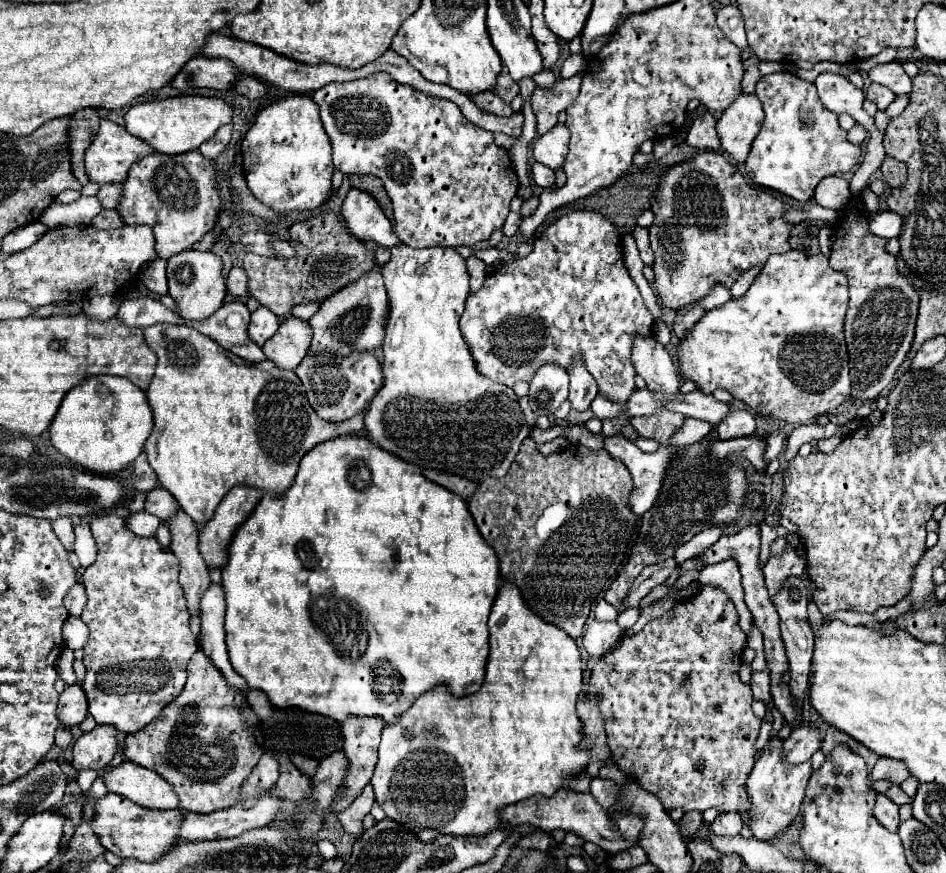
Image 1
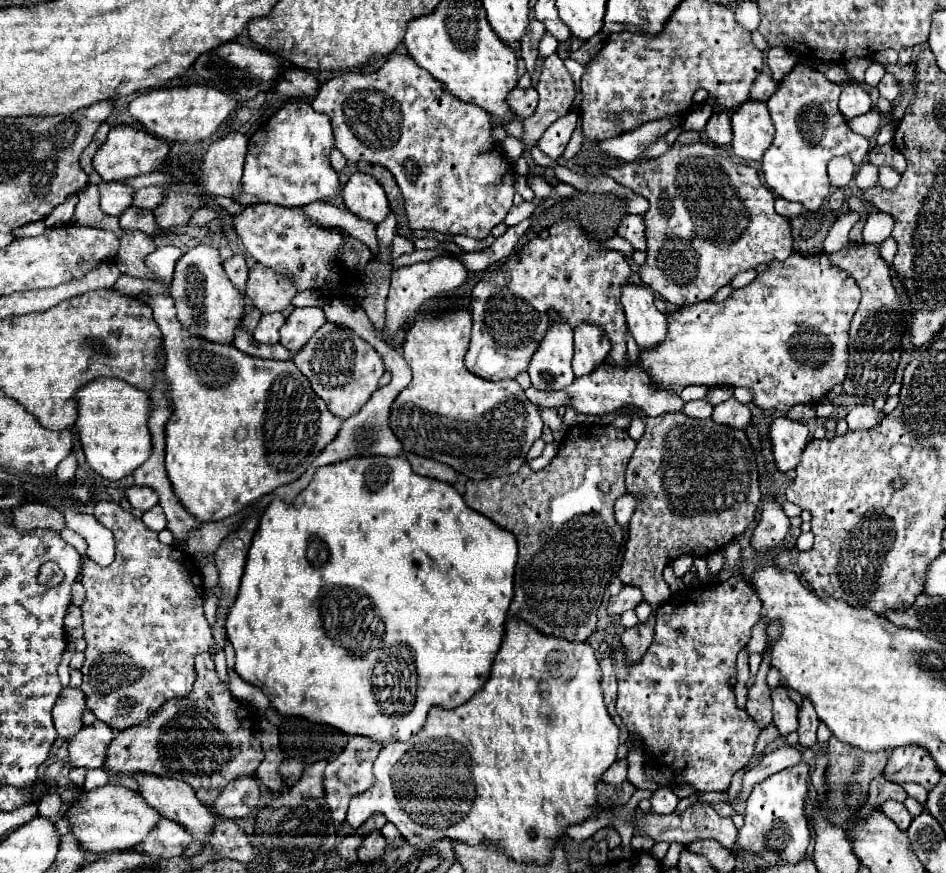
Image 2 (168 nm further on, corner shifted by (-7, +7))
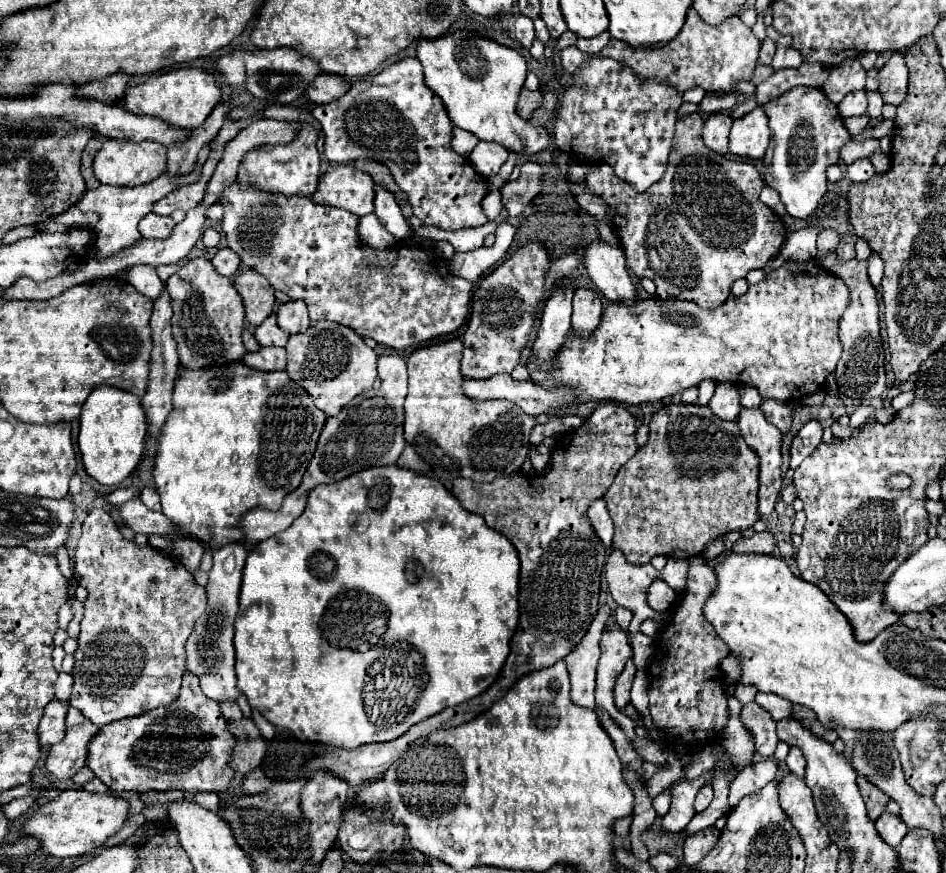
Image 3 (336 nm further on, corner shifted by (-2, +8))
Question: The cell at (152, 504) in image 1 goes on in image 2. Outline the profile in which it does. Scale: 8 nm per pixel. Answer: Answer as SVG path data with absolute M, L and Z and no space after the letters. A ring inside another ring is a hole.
M130 486L130 488L124 490L124 494L126 494L126 500L132 504L132 508L138 508L142 512L146 512L152 506L158 504L154 490L148 490L148 488L142 488L142 486Z

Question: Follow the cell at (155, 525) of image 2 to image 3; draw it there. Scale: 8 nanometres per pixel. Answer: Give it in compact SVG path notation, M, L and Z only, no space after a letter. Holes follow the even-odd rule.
M143 489L143 491L141 491L141 501L143 501L149 509L153 509L153 511L161 511L159 495L157 495L155 489Z

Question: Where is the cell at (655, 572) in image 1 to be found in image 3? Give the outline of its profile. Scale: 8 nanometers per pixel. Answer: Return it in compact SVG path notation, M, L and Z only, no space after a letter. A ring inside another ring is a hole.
M603 605L593 619L587 635L581 639L581 643L565 657L569 675L571 675L571 697L575 703L583 707L595 707L595 669L599 661L599 639L603 629L607 627L611 609L609 605Z

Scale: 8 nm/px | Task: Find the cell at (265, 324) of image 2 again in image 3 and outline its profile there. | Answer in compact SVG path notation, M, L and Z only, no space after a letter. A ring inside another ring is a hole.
M271 313L261 325L255 327L255 339L257 339L259 345L263 345L263 347L269 347L269 345L285 347L289 335L283 333L283 329L277 327L277 317L275 317L275 313Z

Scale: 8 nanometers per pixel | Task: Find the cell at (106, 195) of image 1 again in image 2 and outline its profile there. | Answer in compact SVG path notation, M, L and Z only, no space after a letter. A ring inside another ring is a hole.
M160 186L140 188L140 190L136 192L136 196L134 196L134 206L154 210L162 200L164 200L164 188L160 188Z

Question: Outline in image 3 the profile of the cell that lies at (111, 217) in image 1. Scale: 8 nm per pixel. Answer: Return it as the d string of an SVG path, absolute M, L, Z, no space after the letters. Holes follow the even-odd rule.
M149 213L139 221L139 233L145 239L167 239L173 227L175 227L175 221L171 217L161 217L155 213Z

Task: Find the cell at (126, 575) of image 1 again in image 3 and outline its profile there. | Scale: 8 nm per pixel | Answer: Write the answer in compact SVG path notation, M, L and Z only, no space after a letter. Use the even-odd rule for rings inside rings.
M93 509L83 521L83 533L75 551L75 573L89 591L85 599L85 615L81 621L79 647L73 667L73 693L69 705L79 709L97 727L137 717L161 705L171 705L179 697L181 677L185 673L185 641L195 621L207 609L205 587L197 585L183 563L151 545L137 545L117 529L105 509Z

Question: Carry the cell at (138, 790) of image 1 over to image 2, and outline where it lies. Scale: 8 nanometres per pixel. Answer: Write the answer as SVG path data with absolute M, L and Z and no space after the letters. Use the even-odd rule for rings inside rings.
M134 774L136 782L140 784L142 790L142 798L160 812L160 816L178 822L180 826L184 826L190 834L194 836L202 836L204 844L208 844L208 836L214 832L214 824L216 818L212 814L212 810L208 810L208 806L204 806L202 802L198 802L196 794L192 794L192 788L186 782L174 780L174 778L156 778L152 774Z

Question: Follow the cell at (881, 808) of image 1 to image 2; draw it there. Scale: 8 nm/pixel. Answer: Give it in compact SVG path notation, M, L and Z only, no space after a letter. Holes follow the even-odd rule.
M894 800L884 802L882 814L884 814L886 818L890 818L900 830L908 830L908 826L910 826L910 822L912 822L912 816L908 814L908 810L904 808L902 802L894 802Z

